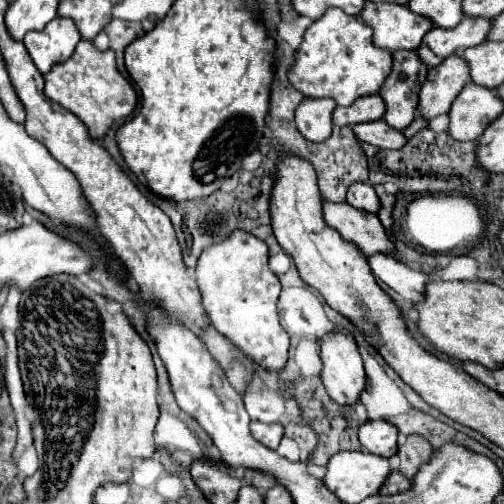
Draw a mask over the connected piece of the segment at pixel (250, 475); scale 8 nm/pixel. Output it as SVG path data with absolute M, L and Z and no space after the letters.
M246 469L246 471L244 471L244 481L246 481L248 485L260 489L260 491L268 491L270 487L276 485L276 481L272 481L272 477L268 477L266 473L256 473L256 471L252 471L252 469Z

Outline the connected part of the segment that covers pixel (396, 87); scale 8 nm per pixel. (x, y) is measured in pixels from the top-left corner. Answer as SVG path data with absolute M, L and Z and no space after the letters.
M402 49L400 53L392 53L394 57L394 67L392 67L392 75L388 77L388 81L382 85L382 99L386 101L386 123L398 131L406 129L414 117L416 117L416 111L418 111L418 91L420 91L420 85L424 83L426 79L426 73L428 73L428 67L420 61L418 57L418 51L416 49Z

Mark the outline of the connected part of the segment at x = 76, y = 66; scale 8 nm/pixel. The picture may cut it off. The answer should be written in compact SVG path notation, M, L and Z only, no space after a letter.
M80 41L76 45L74 55L62 65L54 65L54 69L48 75L44 75L44 79L46 97L80 117L80 121L88 127L94 139L102 139L118 119L128 117L138 105L136 89L118 71L114 51L98 51L92 45L92 41Z

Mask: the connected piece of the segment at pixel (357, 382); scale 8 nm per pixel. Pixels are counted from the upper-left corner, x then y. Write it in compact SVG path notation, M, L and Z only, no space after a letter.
M334 329L332 333L326 333L318 341L318 345L320 345L320 359L322 359L320 379L322 379L328 395L340 405L350 405L350 403L358 401L360 391L364 389L364 383L366 383L366 375L364 375L362 357L358 353L354 337L352 335L344 335L340 329Z

